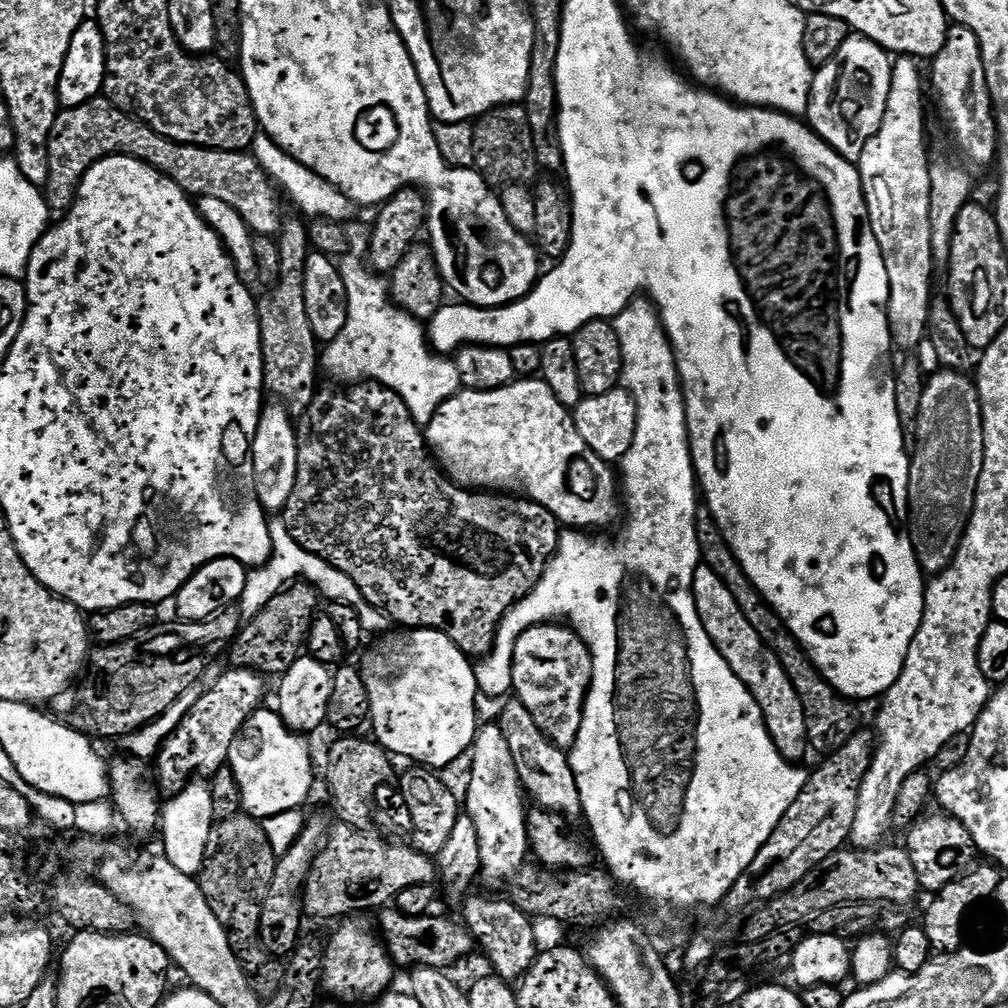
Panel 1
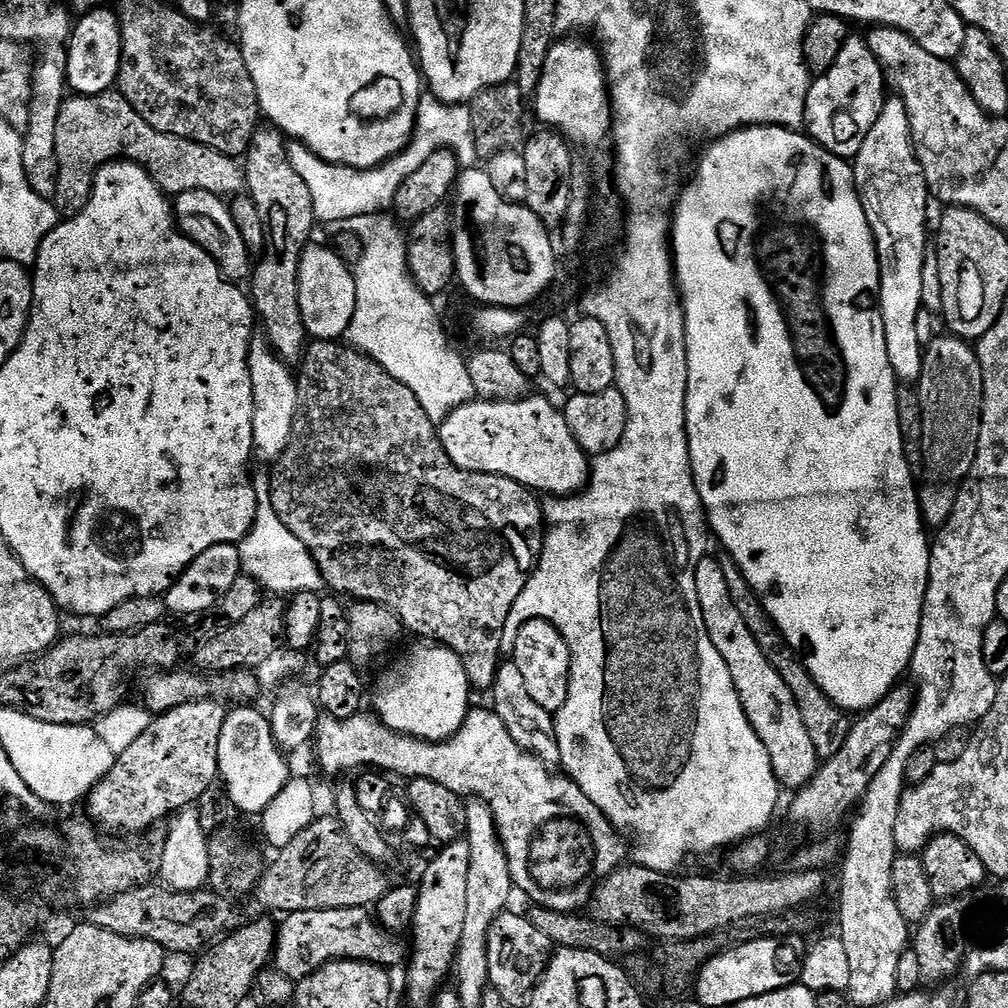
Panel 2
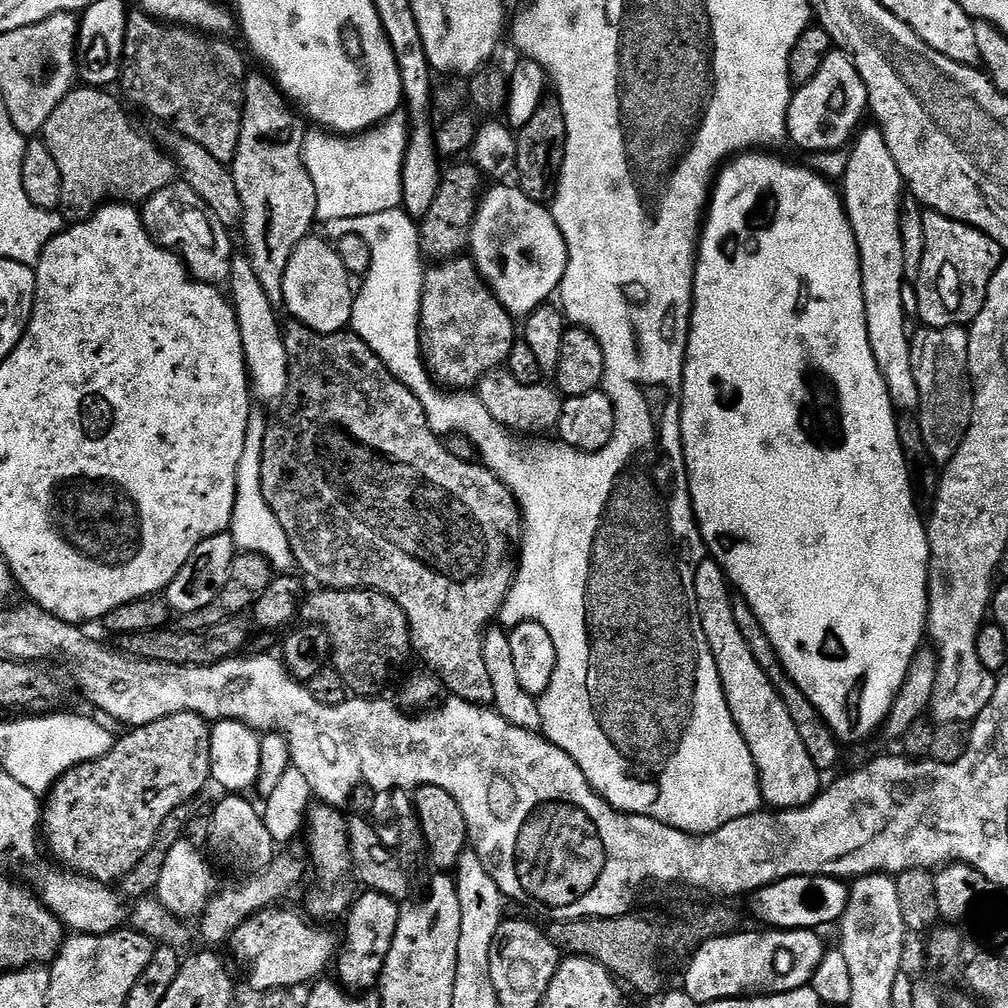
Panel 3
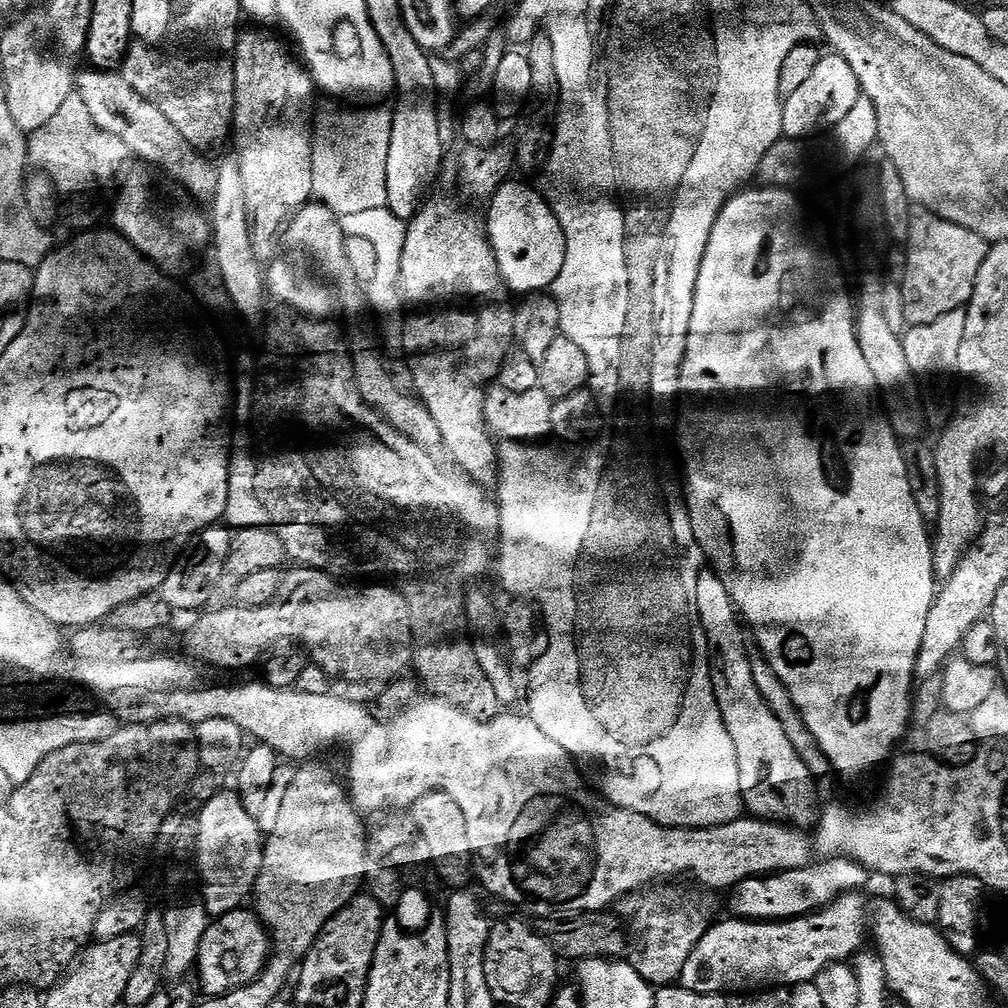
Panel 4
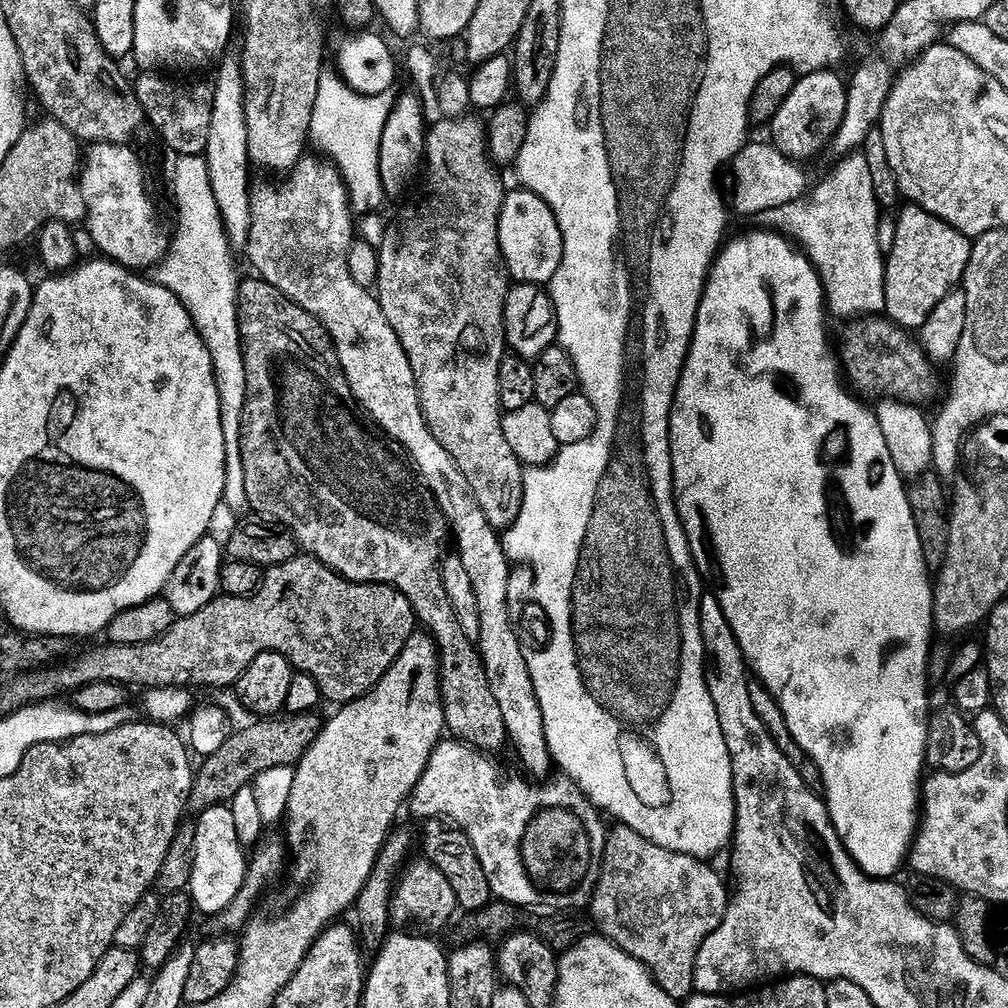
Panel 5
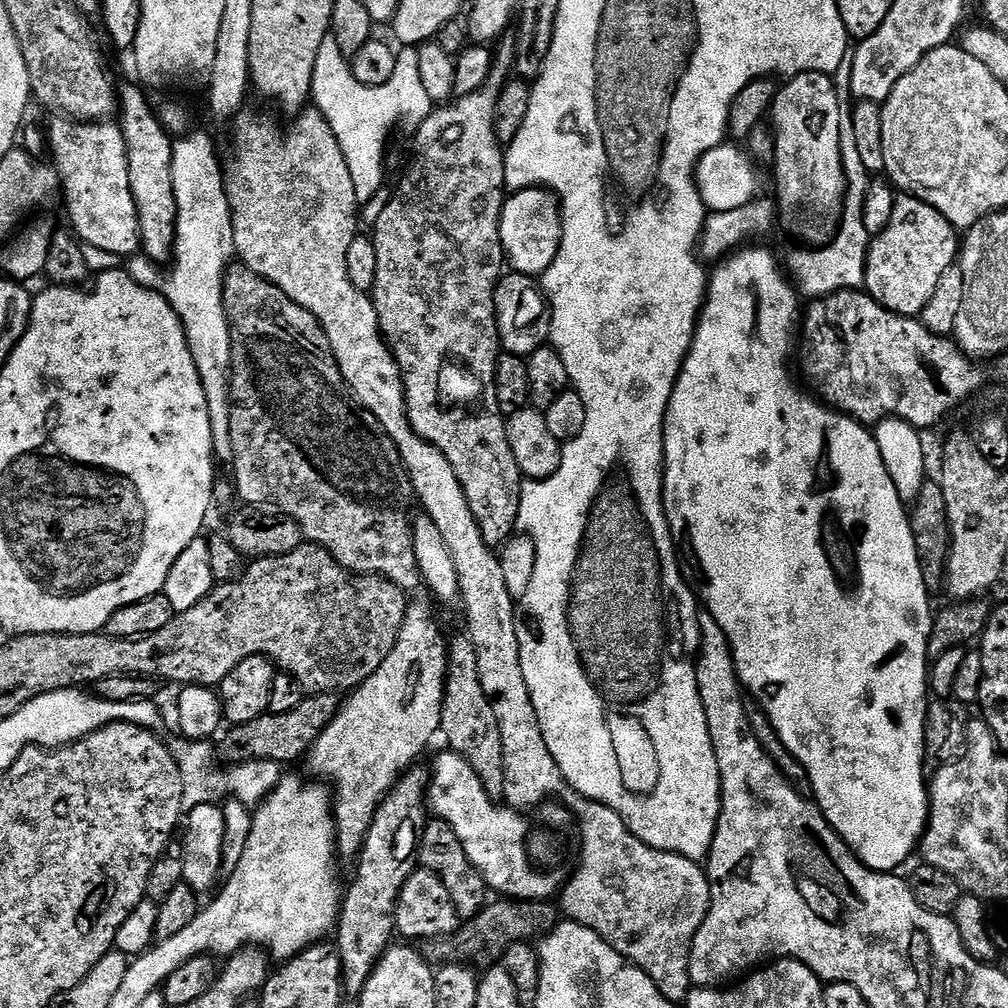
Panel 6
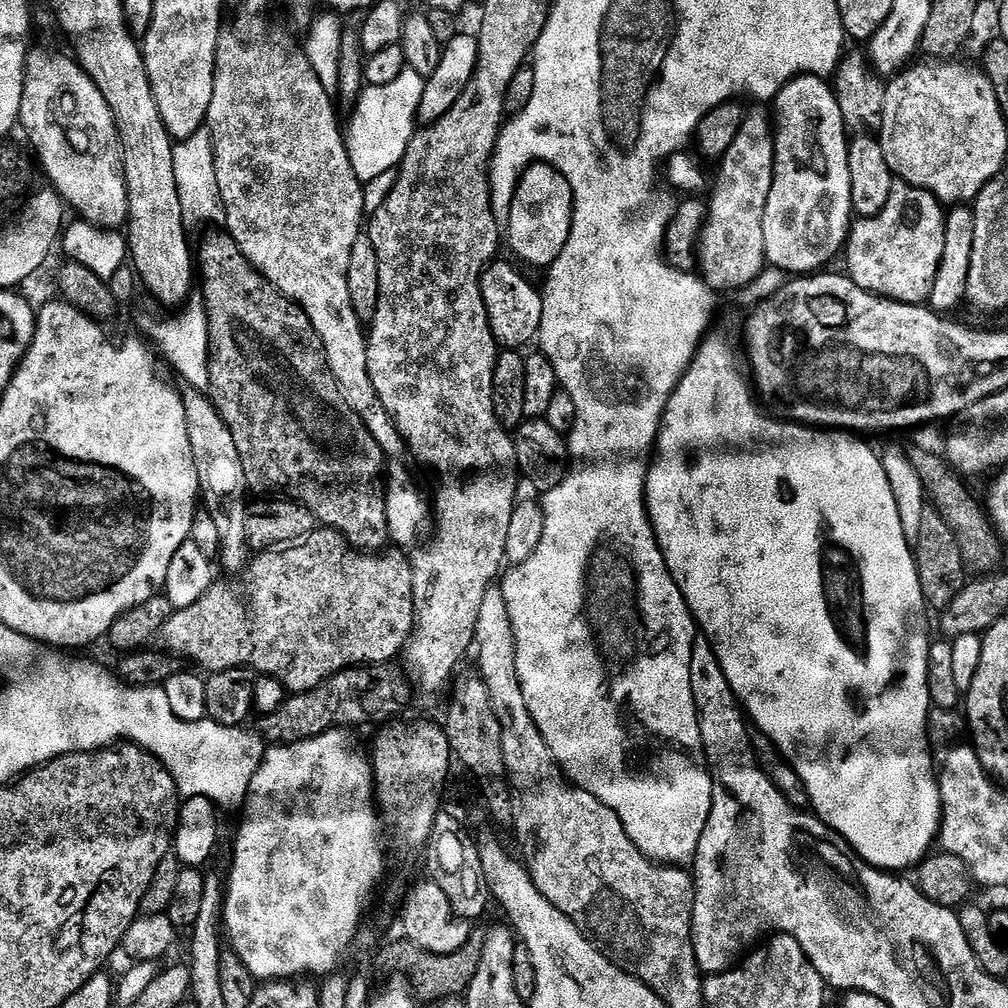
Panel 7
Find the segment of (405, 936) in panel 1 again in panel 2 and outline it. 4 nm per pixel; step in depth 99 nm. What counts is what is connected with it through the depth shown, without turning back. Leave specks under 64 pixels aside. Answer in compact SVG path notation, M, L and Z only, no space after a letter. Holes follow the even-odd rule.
M367 908L290 912L278 924L274 966L293 982L305 980L332 960L366 960L392 970L395 964L403 965L406 960L405 945L403 948L396 940L399 939L384 931Z

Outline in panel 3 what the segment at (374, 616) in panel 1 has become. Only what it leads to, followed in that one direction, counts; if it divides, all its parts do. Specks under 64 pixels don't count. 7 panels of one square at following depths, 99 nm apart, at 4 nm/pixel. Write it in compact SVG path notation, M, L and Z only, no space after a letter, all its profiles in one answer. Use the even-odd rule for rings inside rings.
M260 410L252 411L248 416L246 440L236 471L236 497L230 535L239 551L266 557L277 573L284 574L294 564L290 542L286 530L282 530L278 518L274 518L274 510L266 506L266 498L262 494L262 450L267 429L266 416L263 416Z

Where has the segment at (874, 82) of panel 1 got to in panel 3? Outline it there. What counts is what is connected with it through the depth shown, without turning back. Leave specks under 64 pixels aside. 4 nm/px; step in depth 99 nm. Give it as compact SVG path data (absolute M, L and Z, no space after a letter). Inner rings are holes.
M831 49L811 81L793 93L787 114L789 141L806 150L822 150L827 147L827 140L850 138L867 105L868 92L851 57L843 49Z

